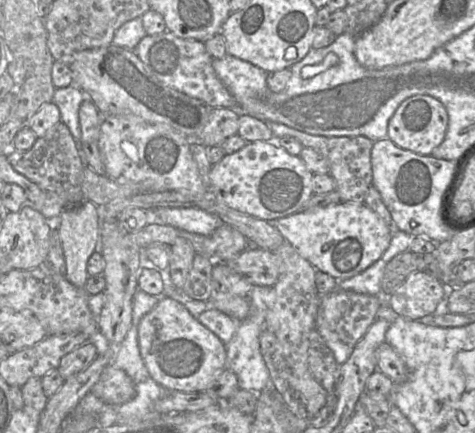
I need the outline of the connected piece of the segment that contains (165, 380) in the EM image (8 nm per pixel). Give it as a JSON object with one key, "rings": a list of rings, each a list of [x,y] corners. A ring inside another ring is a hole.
{"rings":[[[161,296],[138,325],[141,357],[151,377],[167,390],[204,391],[226,369],[226,343],[204,326],[182,301]]]}

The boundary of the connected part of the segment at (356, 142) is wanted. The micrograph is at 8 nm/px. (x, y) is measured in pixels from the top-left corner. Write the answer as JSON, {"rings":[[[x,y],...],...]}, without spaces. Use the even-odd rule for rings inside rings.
{"rings":[[[265,121],[275,137],[290,136],[296,138],[303,147],[314,148],[325,156],[329,163],[329,174],[336,184],[335,191],[341,202],[363,203],[366,193],[372,185],[373,173],[371,165],[371,150],[374,142],[364,136],[326,137],[312,135],[290,128],[284,124]]]}

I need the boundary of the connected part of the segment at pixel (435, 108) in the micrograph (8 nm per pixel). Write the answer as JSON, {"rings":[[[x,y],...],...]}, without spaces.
{"rings":[[[415,95],[404,100],[388,123],[387,137],[402,149],[430,155],[444,140],[449,117],[444,105],[429,95]]]}

